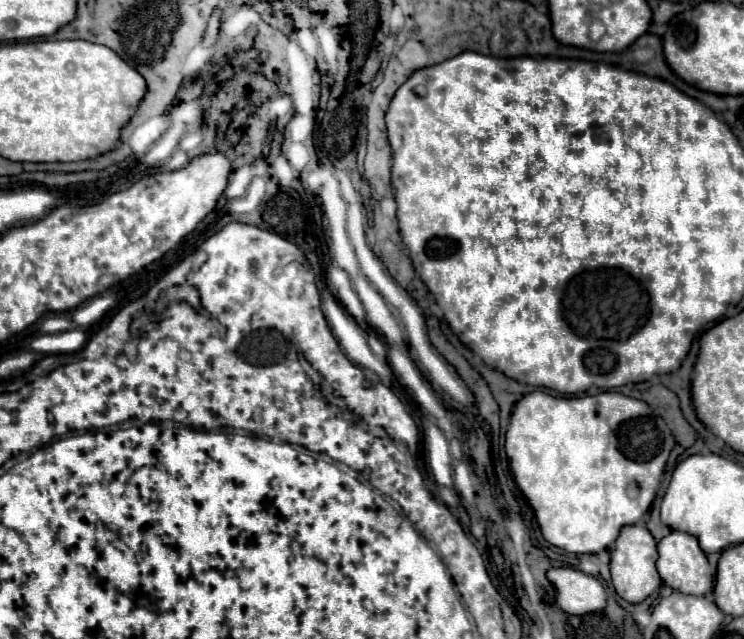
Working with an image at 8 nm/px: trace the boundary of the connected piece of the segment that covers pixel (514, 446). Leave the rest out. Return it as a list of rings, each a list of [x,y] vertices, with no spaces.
[[[536,390],[514,406],[504,450],[518,489],[534,508],[544,540],[572,554],[598,554],[614,544],[622,526],[636,524],[652,507],[675,440],[662,418],[657,418],[655,425],[664,436],[661,452],[646,462],[624,458],[616,448],[614,430],[624,420],[634,418],[634,414],[650,414],[650,406],[620,392],[564,398]]]

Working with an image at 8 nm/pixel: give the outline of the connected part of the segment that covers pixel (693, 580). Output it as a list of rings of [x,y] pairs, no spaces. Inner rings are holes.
[[[670,532],[658,542],[658,562],[656,568],[672,590],[678,590],[682,594],[692,594],[692,596],[704,596],[712,592],[714,586],[714,570],[708,564],[706,554],[698,546],[698,540],[686,532]]]

